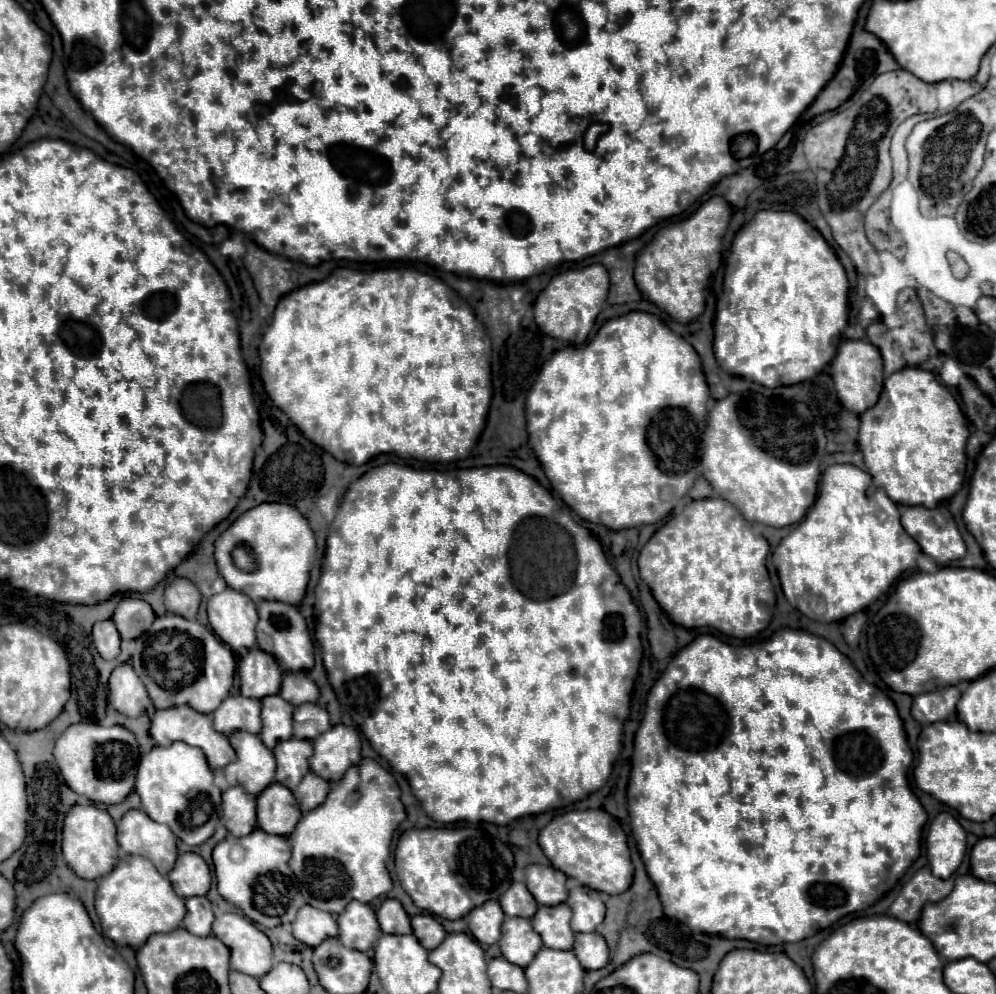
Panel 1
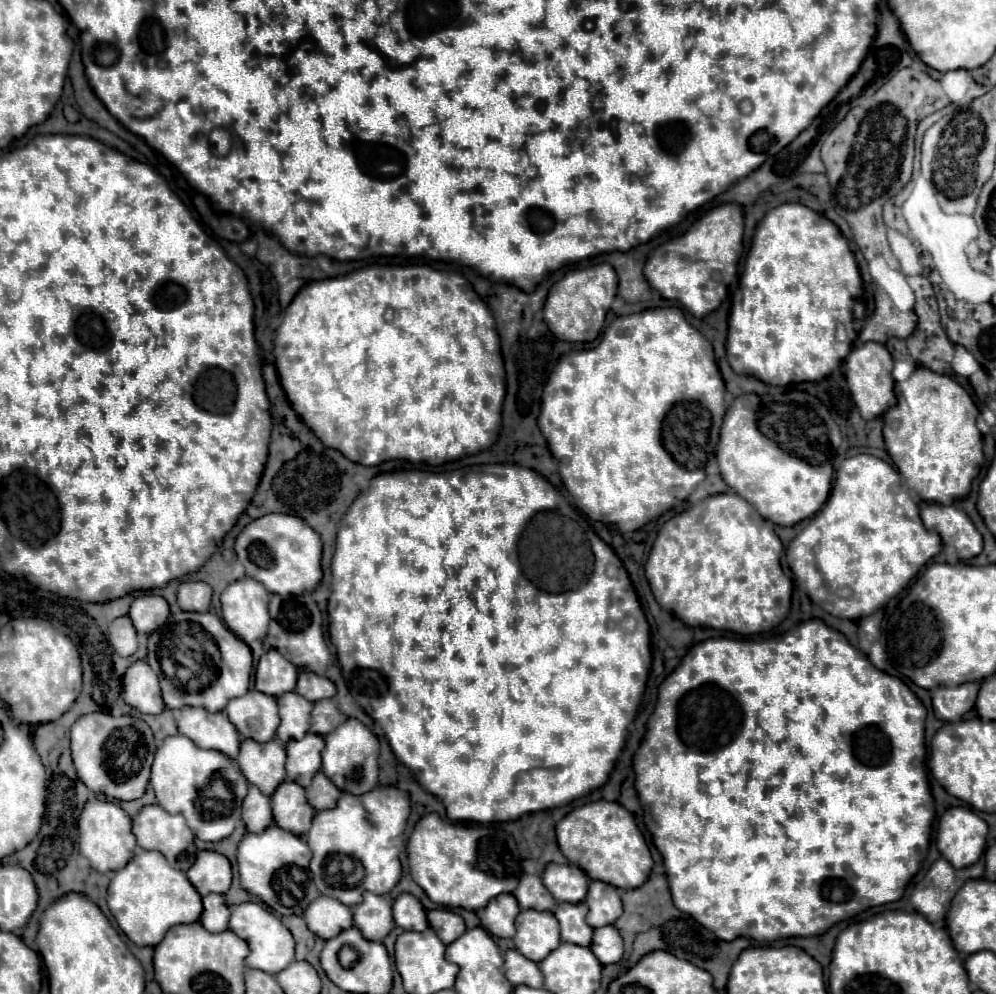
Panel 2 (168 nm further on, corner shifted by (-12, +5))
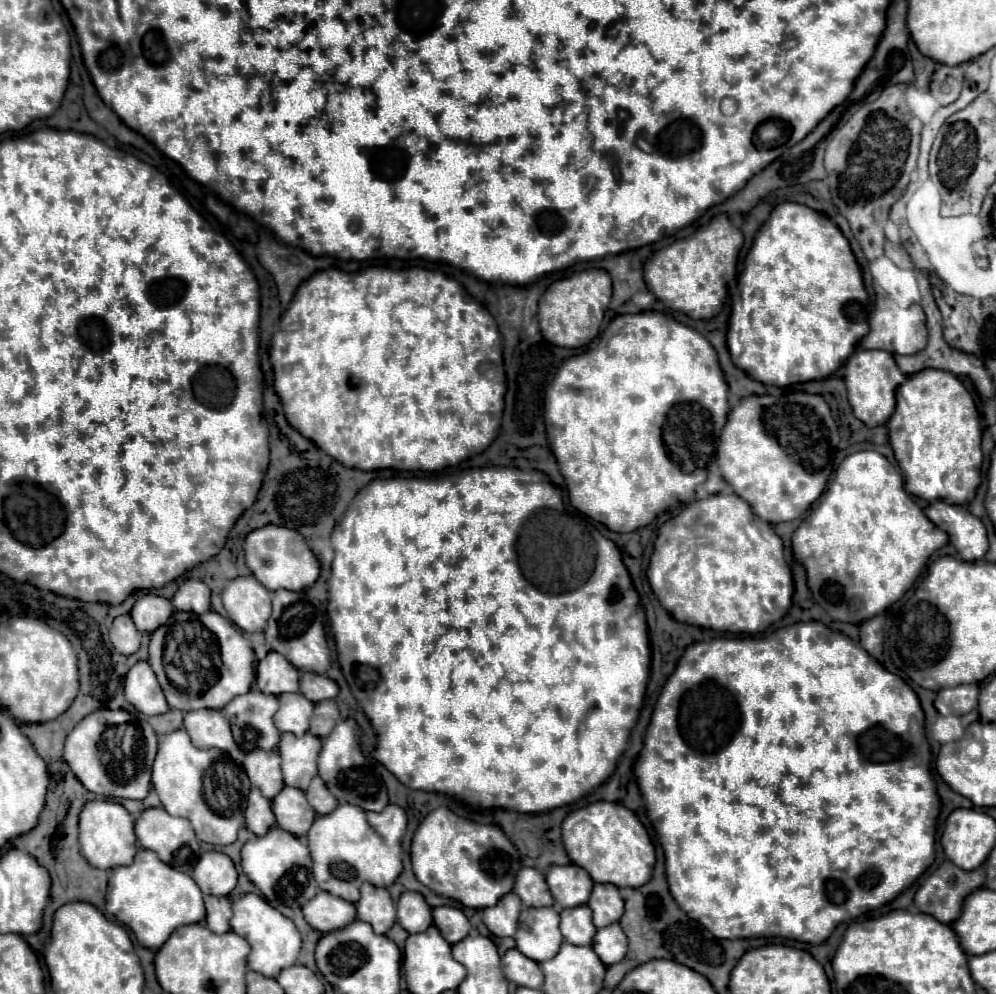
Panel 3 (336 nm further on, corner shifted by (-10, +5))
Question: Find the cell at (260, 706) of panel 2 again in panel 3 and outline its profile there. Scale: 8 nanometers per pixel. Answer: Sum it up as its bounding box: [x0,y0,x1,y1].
[222,689,280,753]

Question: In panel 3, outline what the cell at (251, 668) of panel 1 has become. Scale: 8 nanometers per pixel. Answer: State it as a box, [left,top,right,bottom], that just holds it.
[256,651,300,695]

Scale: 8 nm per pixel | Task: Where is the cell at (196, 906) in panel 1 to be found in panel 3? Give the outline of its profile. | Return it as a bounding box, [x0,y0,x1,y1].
[204,895,232,933]

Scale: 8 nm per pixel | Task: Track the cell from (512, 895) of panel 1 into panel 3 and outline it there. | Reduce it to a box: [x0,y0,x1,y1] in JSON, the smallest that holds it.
[514,867,554,907]

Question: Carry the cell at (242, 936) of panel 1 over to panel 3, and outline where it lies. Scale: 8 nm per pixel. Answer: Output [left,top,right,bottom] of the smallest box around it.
[230,893,302,977]

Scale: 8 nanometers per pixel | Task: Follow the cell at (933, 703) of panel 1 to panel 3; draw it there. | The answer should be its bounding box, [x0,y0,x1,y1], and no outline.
[934,683,980,715]

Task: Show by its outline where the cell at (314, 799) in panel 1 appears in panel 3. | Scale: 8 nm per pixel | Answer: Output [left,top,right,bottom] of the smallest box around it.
[306,777,338,815]

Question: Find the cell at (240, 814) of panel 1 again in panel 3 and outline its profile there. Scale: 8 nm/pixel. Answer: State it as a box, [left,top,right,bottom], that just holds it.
[246,789,274,835]

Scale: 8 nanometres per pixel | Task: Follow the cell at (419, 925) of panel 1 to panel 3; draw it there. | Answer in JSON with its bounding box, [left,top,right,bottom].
[434,905,472,945]

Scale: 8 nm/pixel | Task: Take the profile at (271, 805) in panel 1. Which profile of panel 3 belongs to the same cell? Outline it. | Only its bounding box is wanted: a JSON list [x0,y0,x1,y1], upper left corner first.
[272,787,316,837]

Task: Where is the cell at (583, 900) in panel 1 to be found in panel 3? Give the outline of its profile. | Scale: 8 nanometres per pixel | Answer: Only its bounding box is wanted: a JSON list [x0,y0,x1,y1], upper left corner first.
[588,883,624,929]

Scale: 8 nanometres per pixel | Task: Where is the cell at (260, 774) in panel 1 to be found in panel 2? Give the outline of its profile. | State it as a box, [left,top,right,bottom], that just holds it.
[236,739,286,795]

